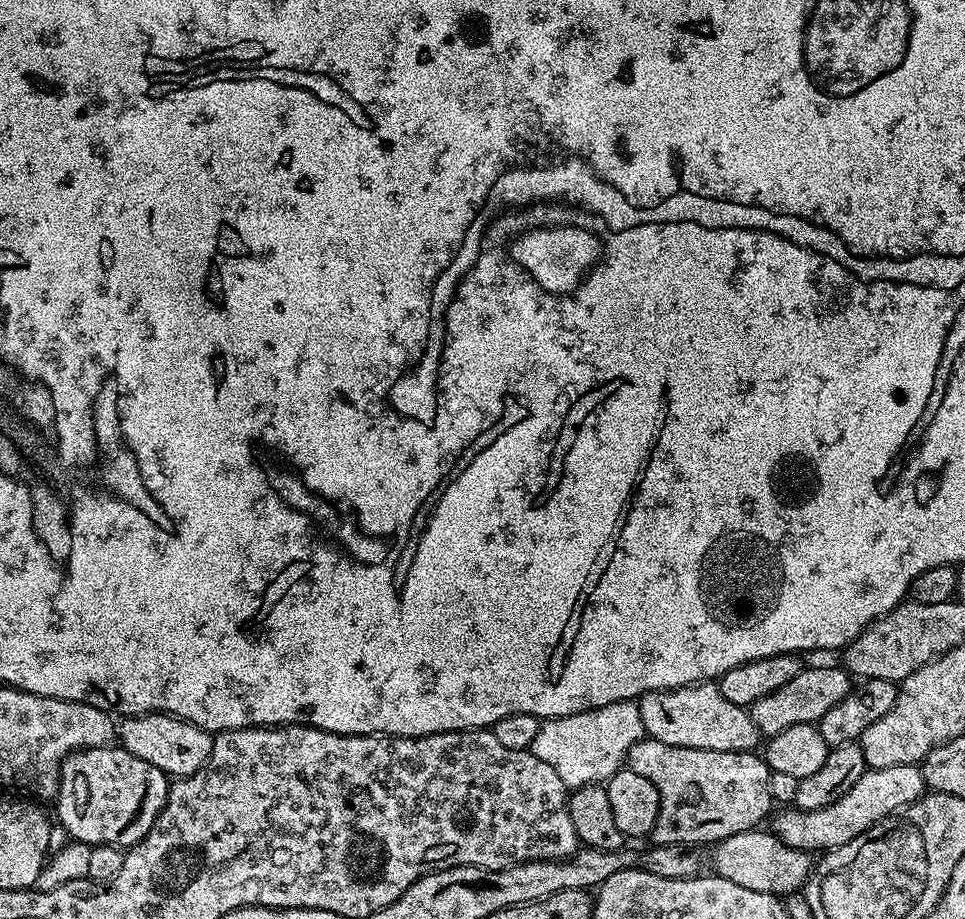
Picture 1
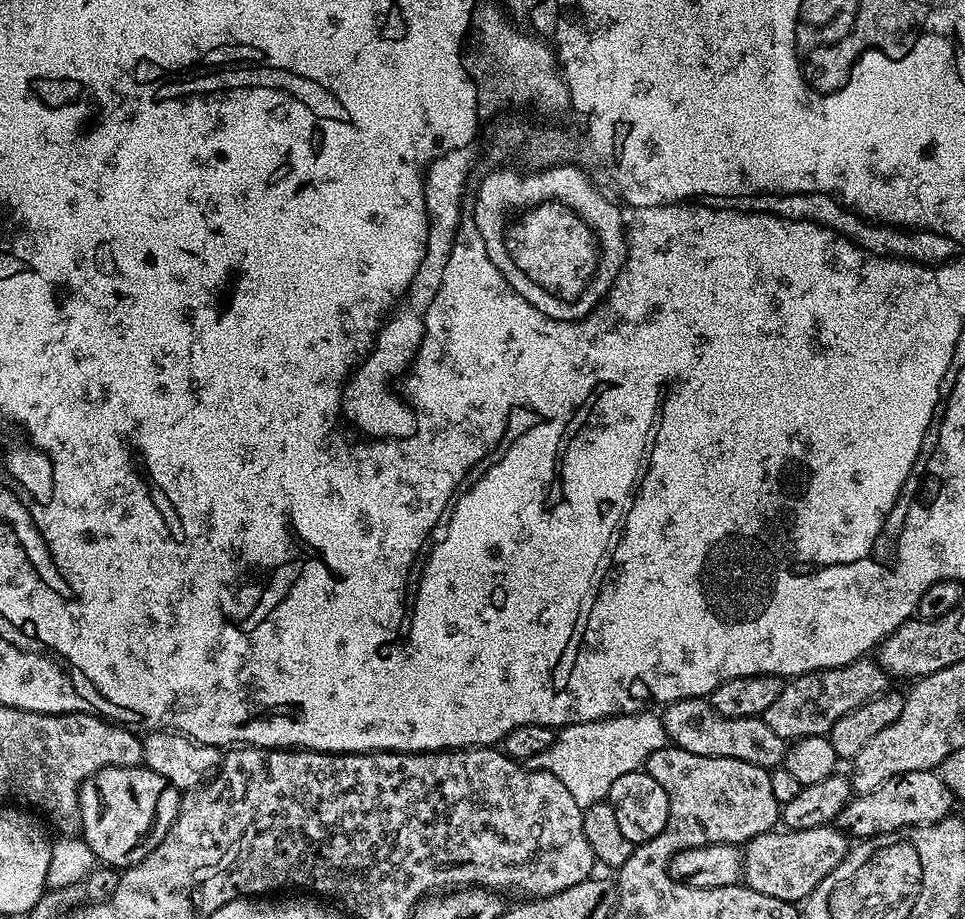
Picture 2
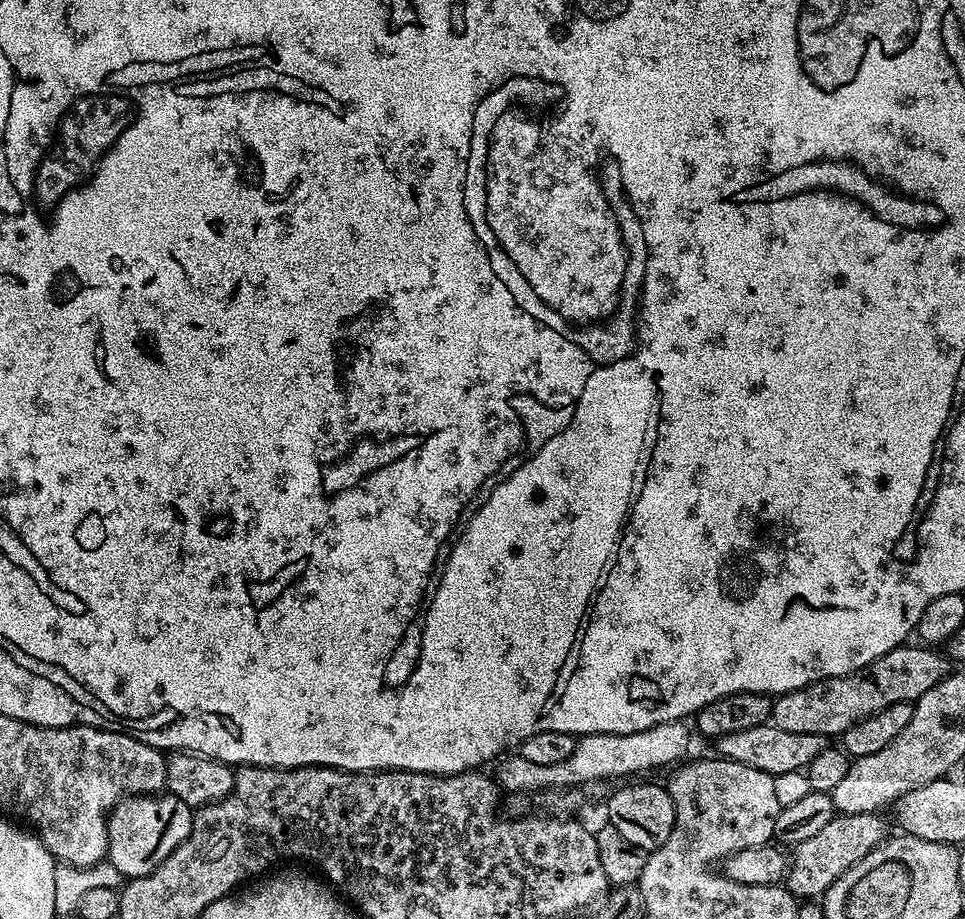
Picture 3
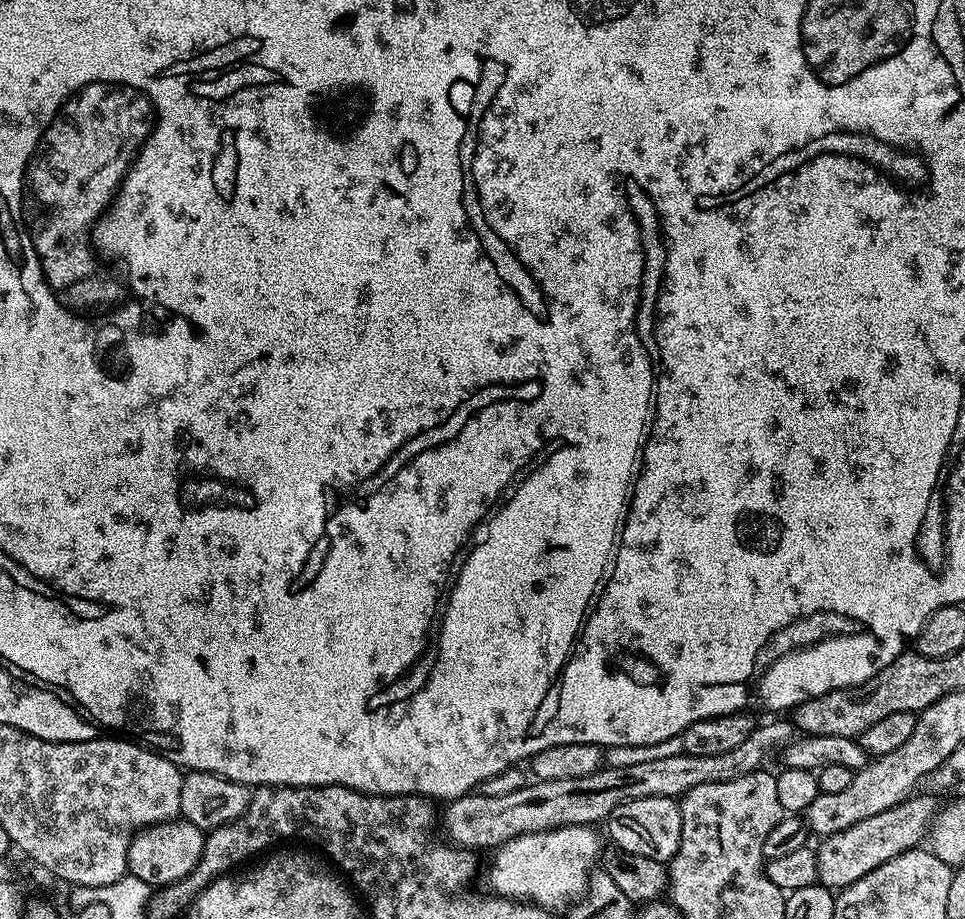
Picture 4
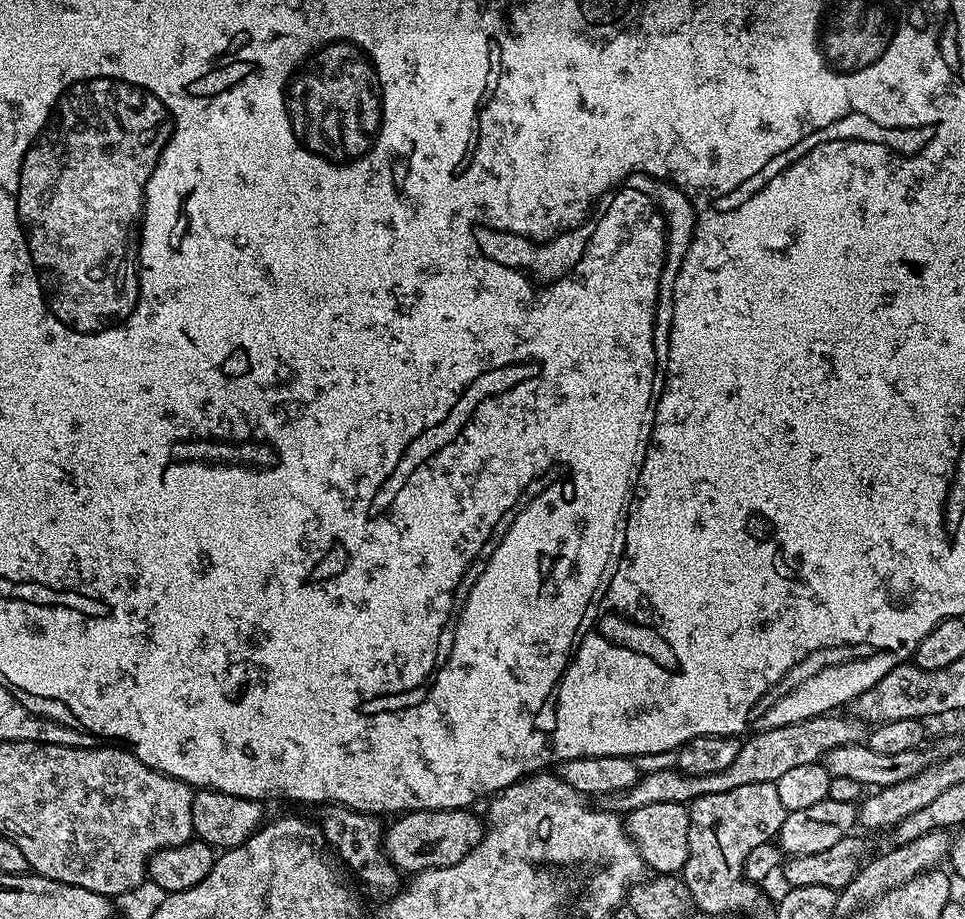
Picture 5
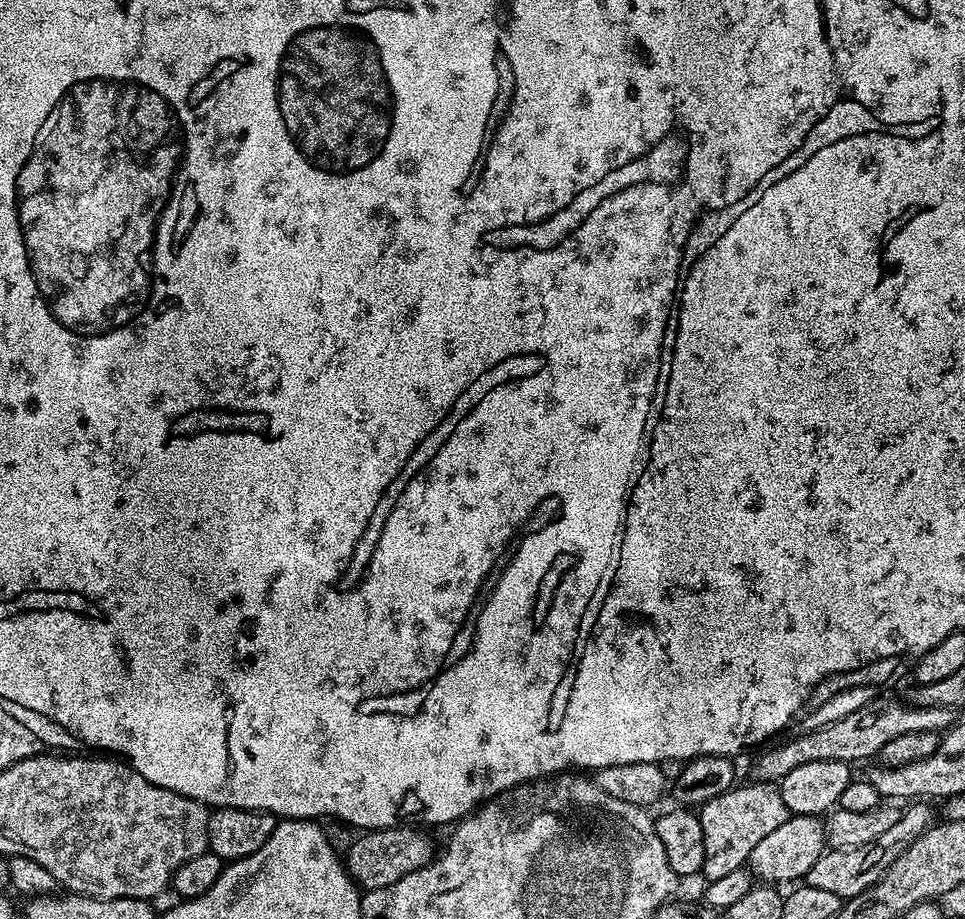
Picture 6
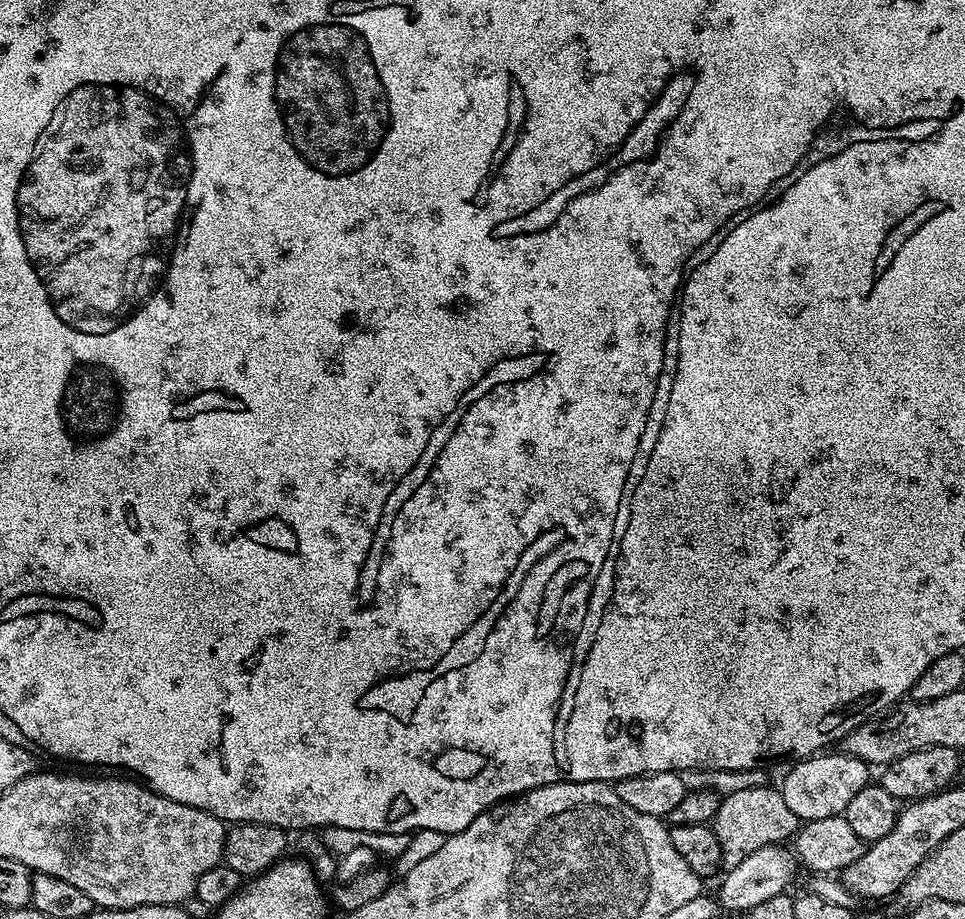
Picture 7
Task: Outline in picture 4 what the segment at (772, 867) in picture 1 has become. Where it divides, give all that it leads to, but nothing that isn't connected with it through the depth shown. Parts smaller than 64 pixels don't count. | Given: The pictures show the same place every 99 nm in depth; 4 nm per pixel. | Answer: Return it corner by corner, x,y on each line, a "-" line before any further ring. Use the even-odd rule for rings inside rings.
913,794
890,810
882,810
882,814
862,818
862,822
854,822
854,826
846,826
846,830
840,830
838,834
823,837
819,841
820,848
815,849
817,881
826,888
839,890
858,882
858,878
882,866
882,862
890,862
890,858
898,854
906,854
912,848
921,847
923,840
920,839
929,835
938,803
932,796
920,795

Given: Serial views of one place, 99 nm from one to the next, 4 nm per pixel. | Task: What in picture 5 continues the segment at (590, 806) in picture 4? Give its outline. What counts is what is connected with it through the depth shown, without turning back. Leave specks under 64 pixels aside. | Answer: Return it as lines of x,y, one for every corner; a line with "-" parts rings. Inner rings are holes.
825,714
802,722
771,728
765,732
753,732
741,743
734,762
718,774
691,776
679,768
654,770
641,775
636,783
618,792
606,792
599,797
599,807
607,812
627,814
638,806
650,806
654,802
678,802
691,805
692,801
706,794
723,794
725,790
738,790
738,786
754,786
754,782
775,784
782,774
787,774
798,766
810,766
823,761
827,752
838,746
863,744
866,740
866,725
857,716
851,714
-
453,808
450,811
416,811
403,813
392,826
385,829
382,843
389,860
406,874
415,874
426,869
445,868
456,865
476,846
486,831
483,821
475,818
469,809

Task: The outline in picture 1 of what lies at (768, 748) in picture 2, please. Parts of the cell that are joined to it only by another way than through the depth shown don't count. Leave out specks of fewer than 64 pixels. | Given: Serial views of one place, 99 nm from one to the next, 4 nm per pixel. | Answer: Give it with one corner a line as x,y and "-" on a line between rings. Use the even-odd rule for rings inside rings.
699,682
681,688
647,692
639,697
638,705
645,733
653,740
666,742
666,746
686,746
690,750
756,752
762,744
751,711
734,706
734,702
724,698
716,682

